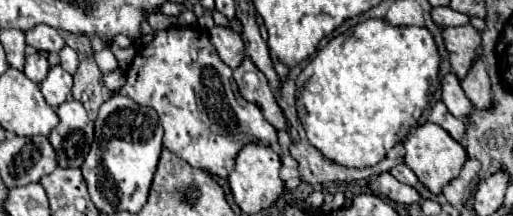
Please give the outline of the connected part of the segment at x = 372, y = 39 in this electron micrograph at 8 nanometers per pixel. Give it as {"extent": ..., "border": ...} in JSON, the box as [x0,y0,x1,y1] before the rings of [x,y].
{"extent":[296,20,440,168],"border":[[[364,20],[348,32],[334,36],[316,58],[300,72],[296,80],[296,110],[308,142],[330,162],[348,168],[368,168],[380,162],[388,150],[402,140],[404,124],[418,122],[422,110],[430,102],[438,76],[440,56],[432,34],[426,28],[388,26],[384,20]]]}

